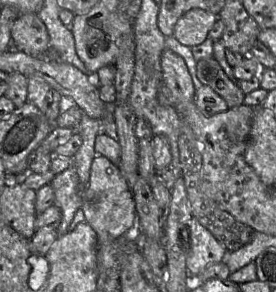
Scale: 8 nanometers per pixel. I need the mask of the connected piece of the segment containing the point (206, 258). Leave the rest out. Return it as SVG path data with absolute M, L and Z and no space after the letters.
M195 217L187 222L187 230L190 244L186 268L191 275L199 275L210 264L224 262L228 251Z

